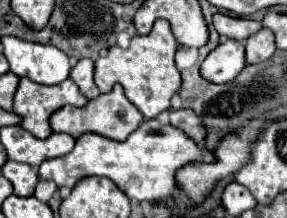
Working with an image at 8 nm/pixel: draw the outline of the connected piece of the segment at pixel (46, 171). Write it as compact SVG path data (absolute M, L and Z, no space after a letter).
M144 120L136 132L132 132L124 142L116 142L94 132L86 132L76 140L76 146L70 154L54 160L42 162L38 168L40 180L52 180L56 186L72 188L80 178L86 176L106 176L110 178L130 200L138 202L160 202L168 200L174 190L174 172L190 162L212 162L214 154L196 146L186 134L178 128L158 124L156 120Z

